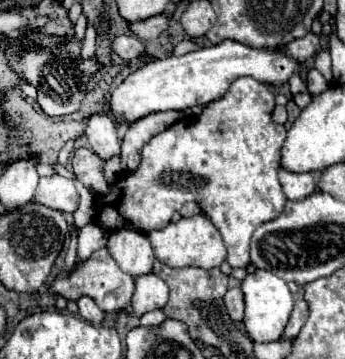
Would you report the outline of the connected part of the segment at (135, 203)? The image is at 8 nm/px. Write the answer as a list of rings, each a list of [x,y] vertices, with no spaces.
[[[239,77],[233,81],[223,99],[217,99],[203,107],[203,113],[193,119],[181,119],[155,135],[149,143],[145,143],[141,151],[141,163],[135,171],[125,171],[115,183],[109,183],[103,173],[103,159],[95,155],[91,149],[77,149],[73,153],[73,173],[75,177],[89,189],[95,197],[95,223],[105,231],[133,229],[133,231],[155,231],[163,229],[175,211],[181,209],[183,203],[195,201],[211,219],[211,223],[221,231],[221,237],[227,247],[227,263],[231,267],[247,267],[249,263],[249,241],[253,231],[275,217],[281,215],[285,207],[285,195],[279,185],[277,169],[279,169],[279,151],[285,141],[287,129],[283,125],[273,123],[271,111],[275,107],[275,97],[267,85],[251,79]]]

